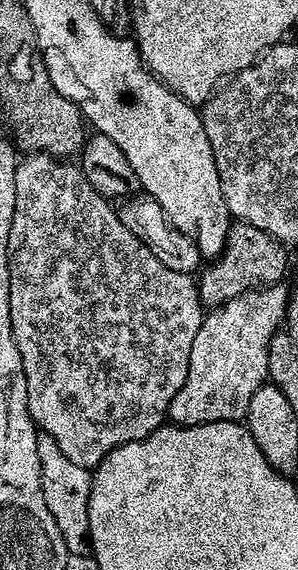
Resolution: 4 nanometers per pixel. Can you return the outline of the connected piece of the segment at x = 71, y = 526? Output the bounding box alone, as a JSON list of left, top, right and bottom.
[36,433,92,554]

